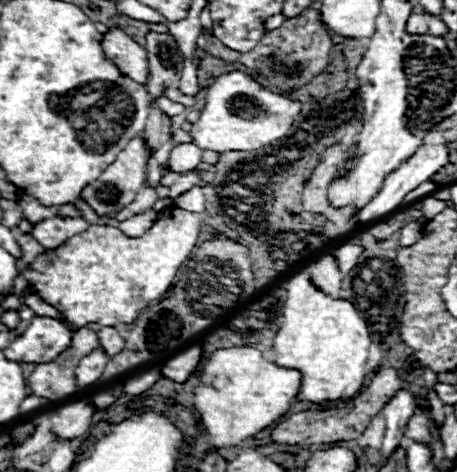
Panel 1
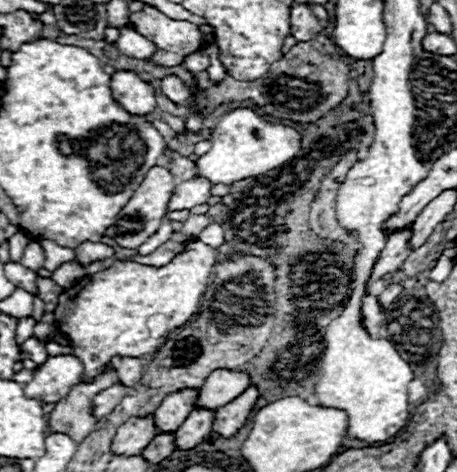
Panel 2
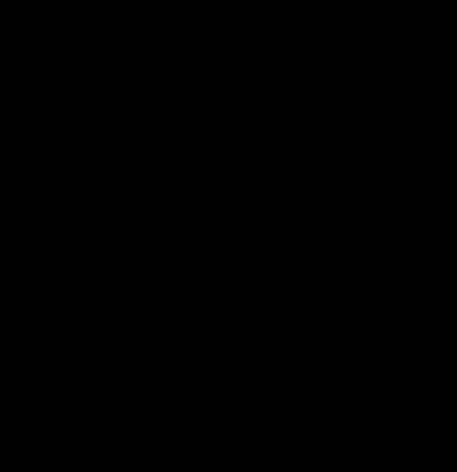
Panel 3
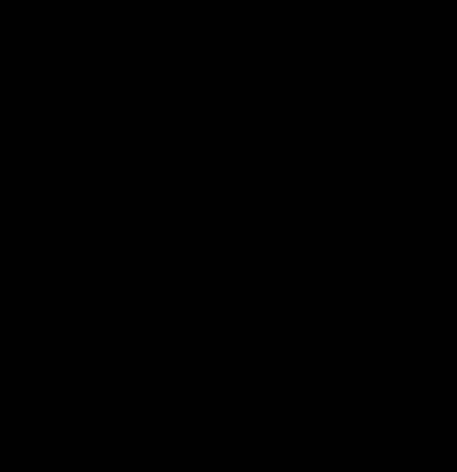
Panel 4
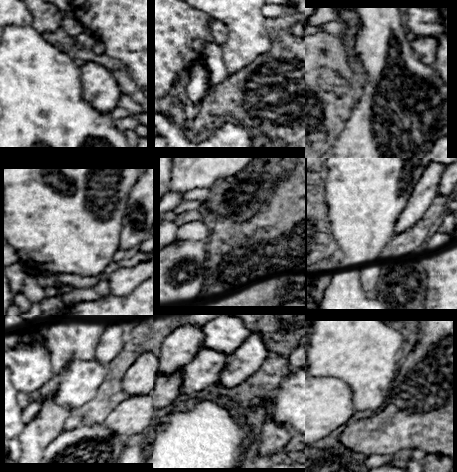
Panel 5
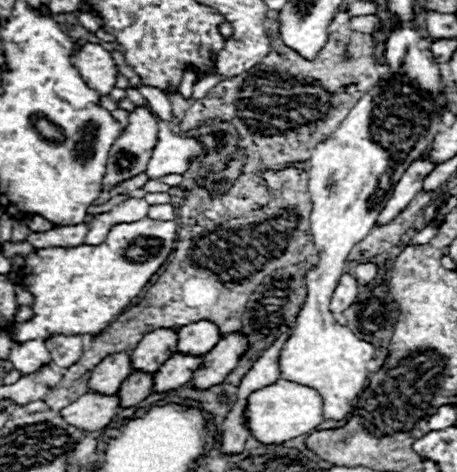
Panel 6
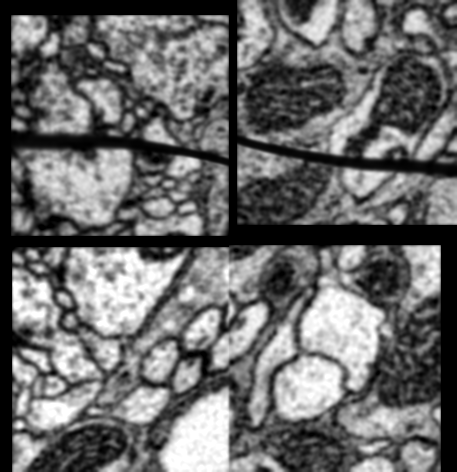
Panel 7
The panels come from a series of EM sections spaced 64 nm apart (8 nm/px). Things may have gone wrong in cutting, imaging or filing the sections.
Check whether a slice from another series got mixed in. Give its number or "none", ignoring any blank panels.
none

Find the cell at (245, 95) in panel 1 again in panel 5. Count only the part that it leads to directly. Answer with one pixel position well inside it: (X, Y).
(196, 166)

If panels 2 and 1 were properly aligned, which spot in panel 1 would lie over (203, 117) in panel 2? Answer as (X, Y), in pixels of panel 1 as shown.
(191, 86)

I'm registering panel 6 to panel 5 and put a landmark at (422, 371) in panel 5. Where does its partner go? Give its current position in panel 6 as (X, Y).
(389, 393)

